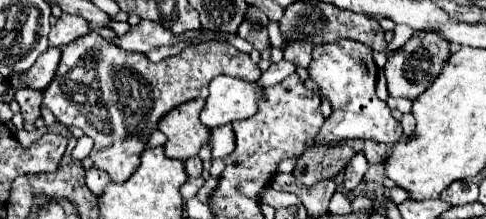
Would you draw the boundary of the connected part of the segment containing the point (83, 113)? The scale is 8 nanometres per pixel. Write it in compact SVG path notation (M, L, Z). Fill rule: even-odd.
M87 33L71 41L71 45L63 45L59 69L51 85L47 85L47 89L43 89L41 93L43 105L57 117L57 121L83 129L83 133L95 141L95 147L89 155L93 159L93 167L103 169L111 177L111 181L125 183L139 167L141 153L147 149L147 135L159 129L161 117L183 101L193 101L199 97L205 99L209 93L209 81L219 73L241 73L241 79L245 81L257 81L261 77L261 69L249 59L249 55L237 51L227 41L205 41L187 45L179 55L153 63L147 59L147 55L117 49L117 45L109 43L99 33Z

